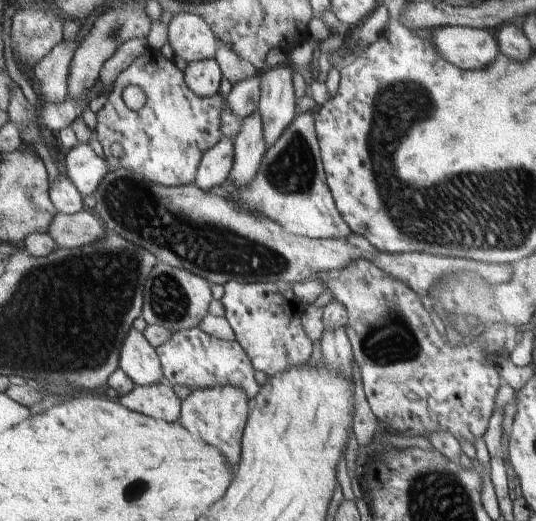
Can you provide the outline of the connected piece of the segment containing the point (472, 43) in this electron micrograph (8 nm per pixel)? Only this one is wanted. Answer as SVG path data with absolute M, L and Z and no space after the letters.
M466 26L439 27L432 33L432 43L439 53L462 70L477 70L491 65L498 46L485 29Z

